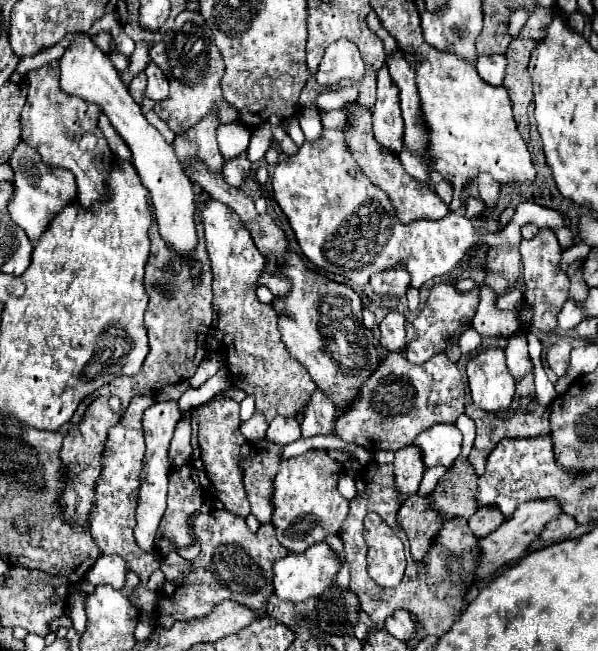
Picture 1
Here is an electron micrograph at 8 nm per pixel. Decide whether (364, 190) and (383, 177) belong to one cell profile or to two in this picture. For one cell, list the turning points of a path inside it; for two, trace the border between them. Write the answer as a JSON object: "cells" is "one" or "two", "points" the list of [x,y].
{"cells":"two","points":[[350,152],[359,168],[363,171],[363,174],[371,181],[371,184],[374,184],[377,188],[380,188],[380,191],[386,193],[398,216]]}

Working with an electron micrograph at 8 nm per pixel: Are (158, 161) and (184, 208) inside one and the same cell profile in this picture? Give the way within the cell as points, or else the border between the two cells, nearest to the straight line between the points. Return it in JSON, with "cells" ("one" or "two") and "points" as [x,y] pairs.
{"cells":"one","points":[[167,182]]}

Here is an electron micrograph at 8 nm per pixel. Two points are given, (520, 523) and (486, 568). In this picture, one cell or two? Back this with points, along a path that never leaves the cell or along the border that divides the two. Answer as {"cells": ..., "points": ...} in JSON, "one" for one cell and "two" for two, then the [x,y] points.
{"cells":"one","points":[[504,548]]}

